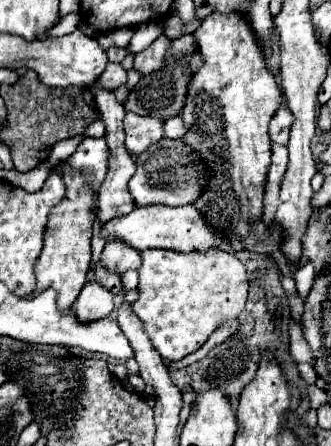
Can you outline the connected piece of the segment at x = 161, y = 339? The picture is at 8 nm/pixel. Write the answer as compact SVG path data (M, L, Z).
M144 250L138 276L138 300L132 304L132 312L142 320L144 332L166 362L196 352L222 322L238 318L246 304L246 268L230 252Z

